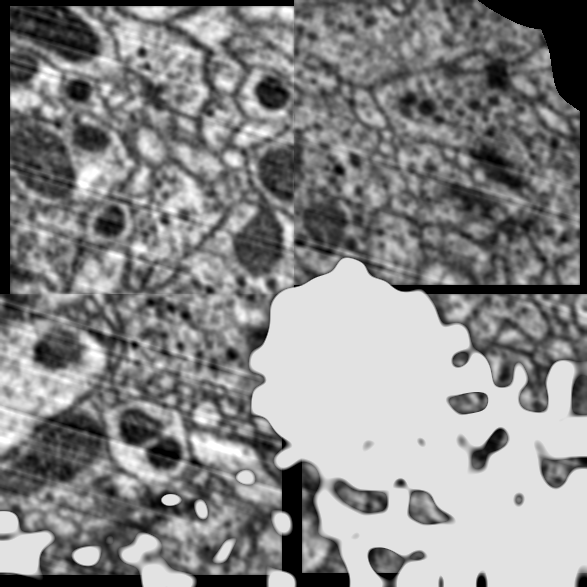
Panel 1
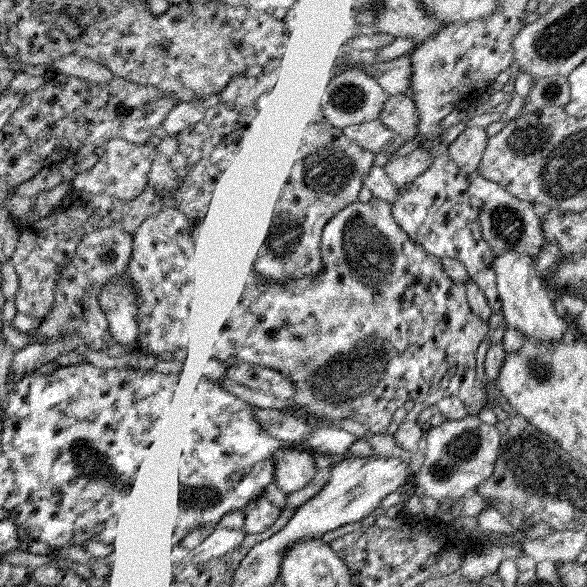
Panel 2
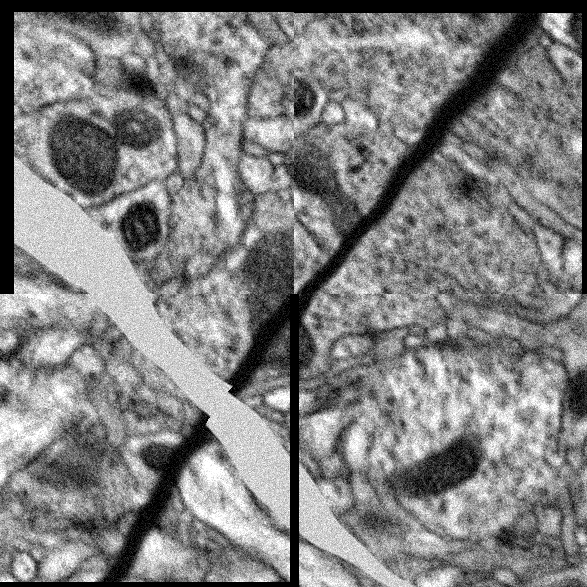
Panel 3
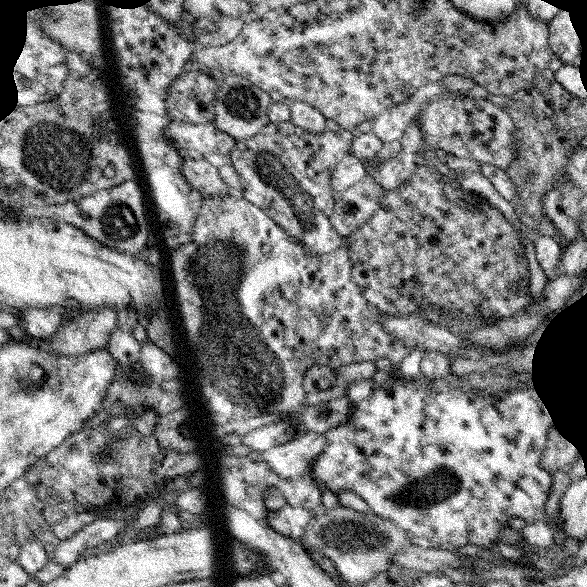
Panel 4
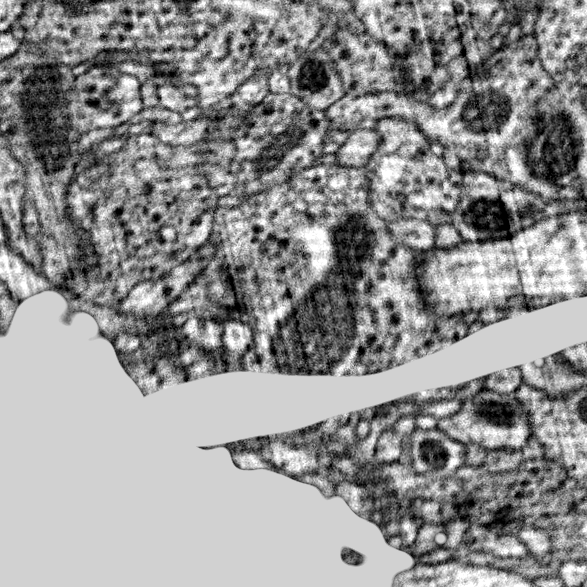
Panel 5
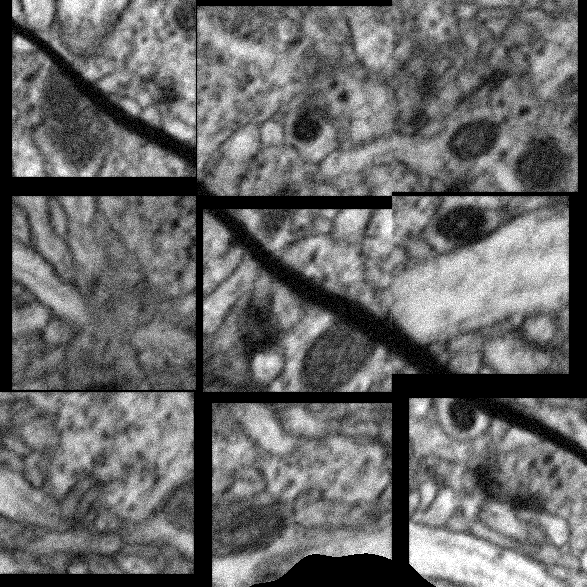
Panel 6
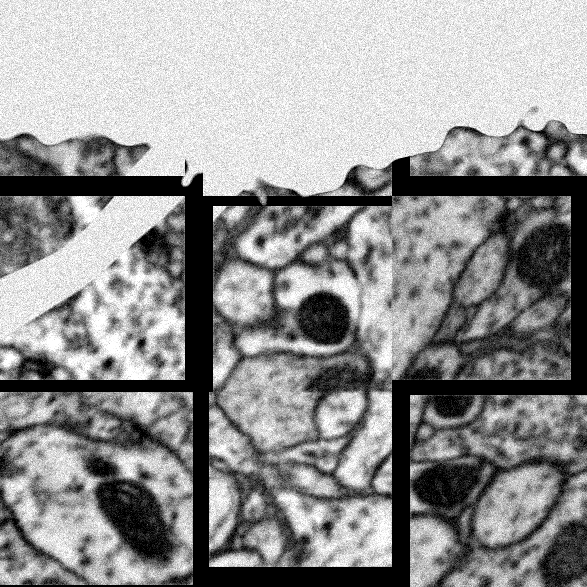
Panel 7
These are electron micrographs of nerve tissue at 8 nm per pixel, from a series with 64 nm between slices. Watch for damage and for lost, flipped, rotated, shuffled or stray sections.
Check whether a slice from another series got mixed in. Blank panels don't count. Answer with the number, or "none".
7

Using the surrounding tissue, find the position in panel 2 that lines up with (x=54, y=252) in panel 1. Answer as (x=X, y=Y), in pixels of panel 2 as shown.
(x=557, y=250)

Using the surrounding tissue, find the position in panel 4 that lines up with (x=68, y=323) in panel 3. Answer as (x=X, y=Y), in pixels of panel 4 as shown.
(x=108, y=297)

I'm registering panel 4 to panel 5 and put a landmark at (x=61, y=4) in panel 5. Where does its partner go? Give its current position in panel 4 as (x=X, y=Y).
(x=510, y=34)

